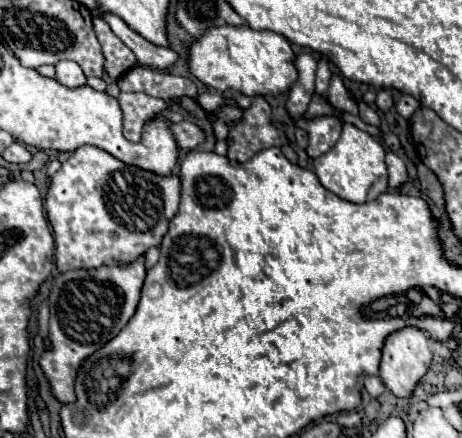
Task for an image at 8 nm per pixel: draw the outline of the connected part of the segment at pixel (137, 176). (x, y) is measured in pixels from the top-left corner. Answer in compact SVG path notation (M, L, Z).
M83 145L73 151L73 155L61 165L53 175L45 207L47 219L55 233L55 263L59 271L69 269L97 269L103 265L125 267L137 257L145 255L149 247L159 247L165 237L171 219L179 211L181 181L175 173L157 175L133 165L125 165L107 151L91 145Z

